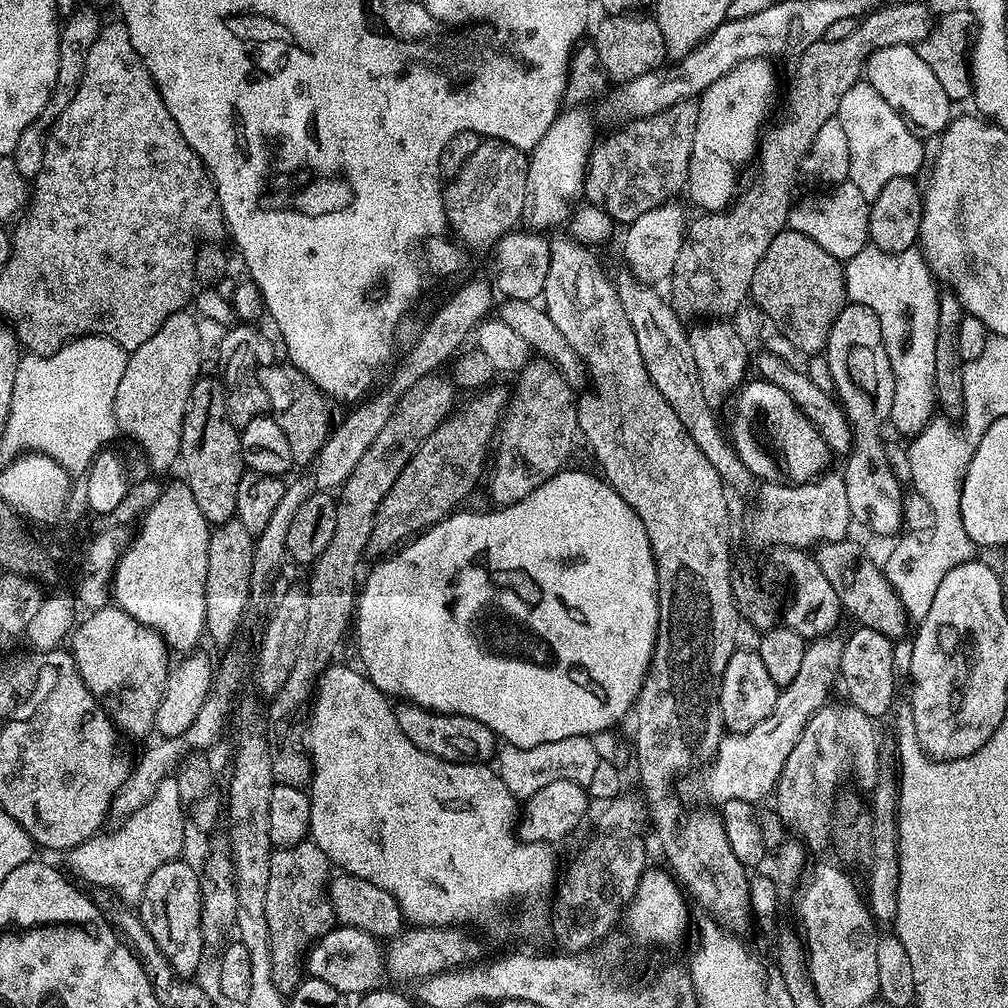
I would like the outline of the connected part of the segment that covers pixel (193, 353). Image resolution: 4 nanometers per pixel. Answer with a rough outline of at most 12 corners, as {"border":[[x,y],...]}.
{"border":[[172,312],[131,349],[117,429],[164,472],[179,461],[200,328]]}

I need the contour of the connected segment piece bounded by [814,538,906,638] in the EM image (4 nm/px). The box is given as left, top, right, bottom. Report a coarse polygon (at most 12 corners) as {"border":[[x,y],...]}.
{"border":[[852,538],[817,544],[814,563],[861,628],[905,635],[879,563]]}

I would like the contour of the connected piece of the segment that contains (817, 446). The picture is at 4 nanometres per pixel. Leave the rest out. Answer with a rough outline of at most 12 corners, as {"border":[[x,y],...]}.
{"border":[[778,386],[735,393],[726,432],[760,482],[806,484],[830,449]]}

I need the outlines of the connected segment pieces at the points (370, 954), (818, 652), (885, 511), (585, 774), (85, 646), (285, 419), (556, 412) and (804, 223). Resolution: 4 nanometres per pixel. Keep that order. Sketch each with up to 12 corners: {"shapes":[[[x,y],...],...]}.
{"shapes":[[[333,926],[306,953],[308,976],[339,992],[385,983],[366,930]],[[845,637],[805,647],[770,714],[721,735],[714,803],[773,793],[805,722],[837,683]],[[890,382],[840,384],[852,428],[843,457],[846,502],[857,525],[895,537],[904,496],[880,427]],[[586,736],[504,744],[494,768],[530,797],[558,779],[585,785],[602,758]],[[115,606],[75,625],[72,661],[121,732],[152,732],[170,649]],[[287,362],[259,373],[293,465],[311,465],[329,401]],[[529,359],[498,428],[490,496],[520,501],[561,471],[573,389]],[[851,182],[797,199],[787,227],[846,262],[869,243]]]}

